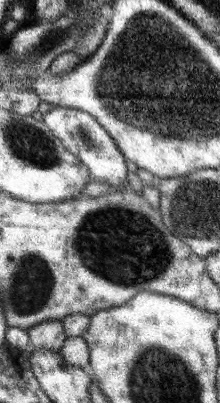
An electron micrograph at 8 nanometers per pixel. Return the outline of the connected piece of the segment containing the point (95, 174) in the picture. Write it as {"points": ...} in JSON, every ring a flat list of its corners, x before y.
{"points":[[55,106,43,116,46,126,62,141,67,151,73,154,80,163,87,166,93,181,107,182,112,188,120,188,127,181,126,159,117,148,109,132,93,115,68,107]]}

